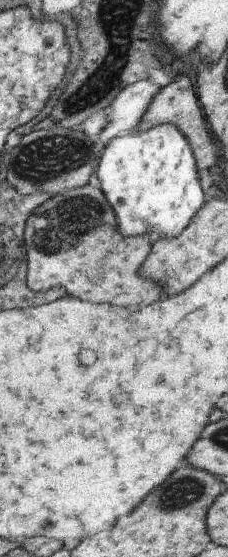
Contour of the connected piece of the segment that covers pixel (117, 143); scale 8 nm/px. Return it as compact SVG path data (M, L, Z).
M158 124L145 130L135 127L130 134L110 138L99 156L94 179L116 216L116 232L122 236L148 234L153 239L164 239L179 236L204 203L198 170L188 138L180 132L180 128L176 128L176 124Z

